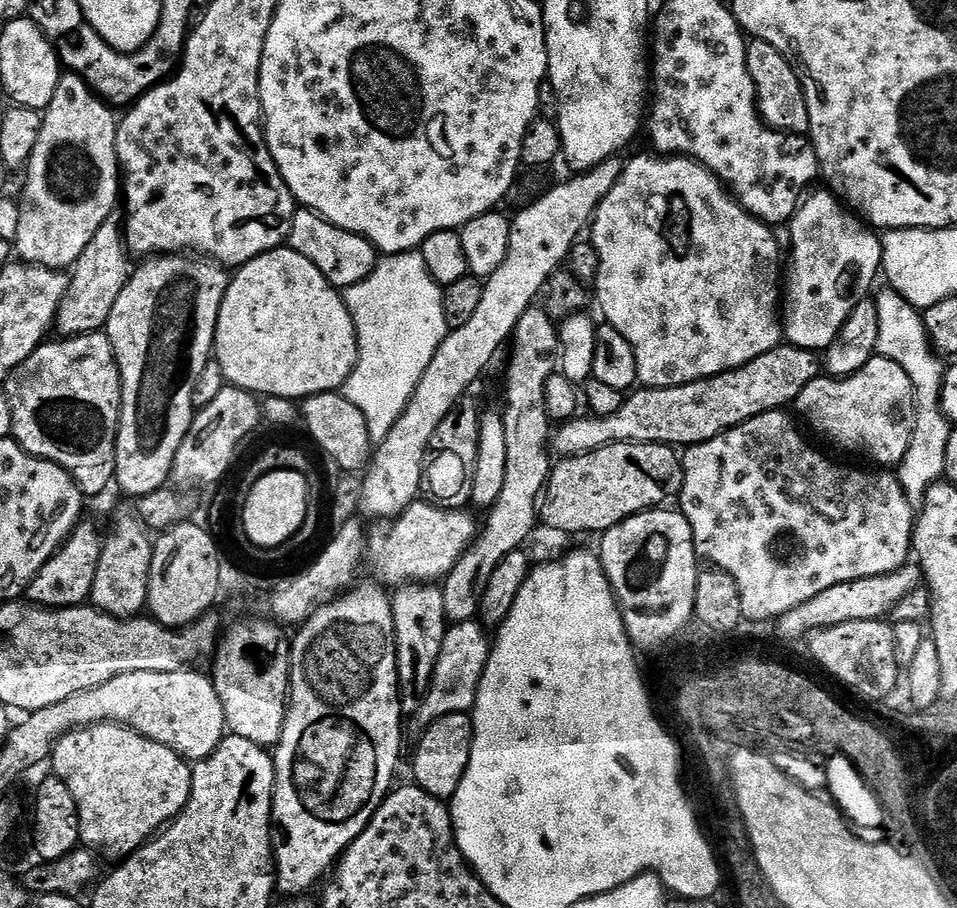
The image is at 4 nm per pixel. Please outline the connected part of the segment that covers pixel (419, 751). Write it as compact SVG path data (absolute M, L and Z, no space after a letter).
M451 712L435 720L433 724L427 725L421 732L424 733L421 734L420 741L416 744L416 753L412 756L415 787L426 790L426 794L439 800L451 801L470 762L470 750L474 738L472 717L467 712Z

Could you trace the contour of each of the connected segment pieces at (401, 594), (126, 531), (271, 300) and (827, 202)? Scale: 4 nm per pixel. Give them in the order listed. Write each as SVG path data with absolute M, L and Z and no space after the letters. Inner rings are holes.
M435 583L406 584L391 593L392 613L394 614L394 638L398 658L398 682L400 683L400 711L415 714L420 701L432 683L434 666L442 650L444 633L450 625L446 620L446 609L442 606L442 594Z
M135 515L132 516L118 517L112 533L109 536L107 533L100 549L98 574L94 574L94 586L90 597L91 607L121 618L139 617L145 611L148 602L148 579L154 540L144 521Z
M281 246L240 265L229 279L226 298L222 298L222 310L218 310L214 359L218 362L218 366L222 366L222 374L229 385L244 388L246 391L259 394L264 398L277 396L286 400L303 402L310 396L343 389L344 383L348 381L358 362L356 327L352 321L350 310L344 305L343 295L324 277L322 270L318 270L318 266L314 266L314 262L310 262L310 258L302 258L302 254L298 254L293 248Z
M823 191L814 193L812 197L809 195L790 221L792 261L786 264L786 287L782 292L783 339L795 348L805 348L815 353L832 345L854 306L871 293L868 291L876 276L878 280L881 275L884 263L881 237L859 215L849 211L831 191Z

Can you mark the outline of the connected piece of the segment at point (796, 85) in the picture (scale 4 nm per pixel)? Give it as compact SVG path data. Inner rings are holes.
M755 38L747 41L746 66L750 70L750 78L756 91L756 108L760 118L777 132L786 132L794 136L802 136L810 126L810 110L806 106L806 94L802 90L802 82L798 74L786 62L786 58L770 42L762 42Z

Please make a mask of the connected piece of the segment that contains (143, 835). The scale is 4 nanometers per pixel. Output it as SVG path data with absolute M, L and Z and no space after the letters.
M91 724L67 732L52 748L51 775L66 782L70 794L74 794L74 806L78 806L80 844L91 848L101 857L109 856L112 862L120 862L143 848L186 806L192 789L192 768L174 750L138 734L121 724Z

